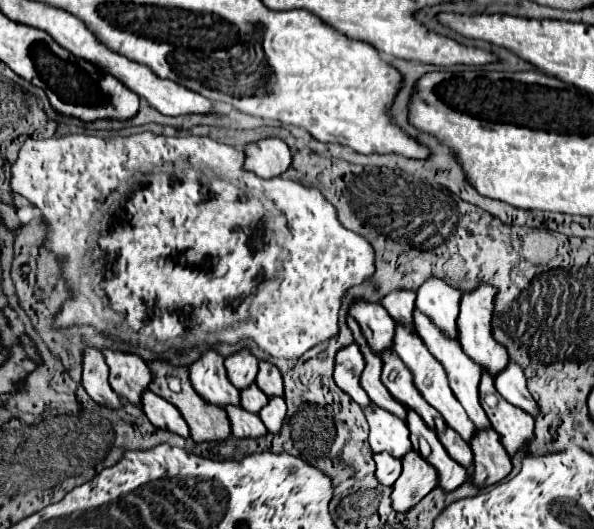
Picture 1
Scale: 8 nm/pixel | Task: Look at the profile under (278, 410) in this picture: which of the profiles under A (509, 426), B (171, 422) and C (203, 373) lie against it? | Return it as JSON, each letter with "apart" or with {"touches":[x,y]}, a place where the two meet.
{"A":"apart","B":"apart","C":"apart"}

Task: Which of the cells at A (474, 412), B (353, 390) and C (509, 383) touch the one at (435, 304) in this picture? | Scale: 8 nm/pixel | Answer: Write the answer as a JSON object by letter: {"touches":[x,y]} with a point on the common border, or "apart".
{"A":{"touches":[435,324]},"B":"apart","C":"apart"}

